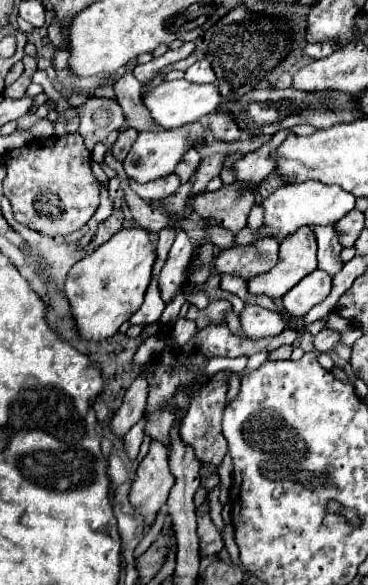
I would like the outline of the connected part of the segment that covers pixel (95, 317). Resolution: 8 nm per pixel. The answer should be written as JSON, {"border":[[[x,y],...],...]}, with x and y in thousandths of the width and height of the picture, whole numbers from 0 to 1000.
{"border":[[[340,390],[188,462],[171,499],[226,581],[269,585],[302,578],[378,530],[410,482],[416,448],[421,424],[405,417],[405,400],[389,390]]]}

